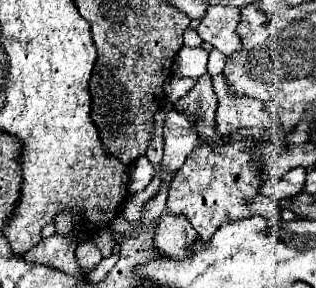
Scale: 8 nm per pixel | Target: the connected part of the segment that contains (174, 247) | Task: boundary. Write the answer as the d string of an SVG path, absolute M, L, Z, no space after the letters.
M170 212L162 214L156 230L156 248L166 256L186 258L190 256L192 244L198 240L192 224L184 216L172 216Z

